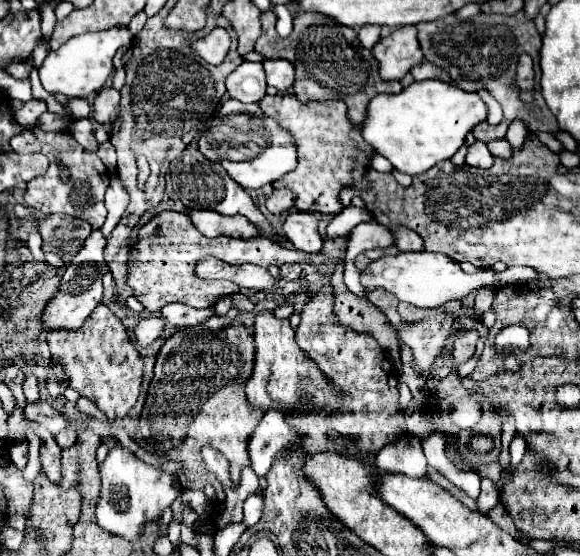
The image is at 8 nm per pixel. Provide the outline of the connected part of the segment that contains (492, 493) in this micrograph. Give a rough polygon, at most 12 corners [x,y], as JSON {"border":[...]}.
{"border":[[484,477],[486,487],[478,497],[478,511],[486,513],[498,505],[500,491],[492,479]]}

